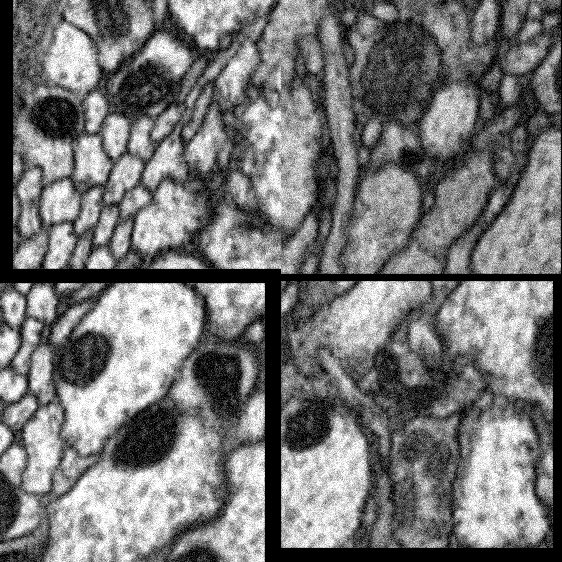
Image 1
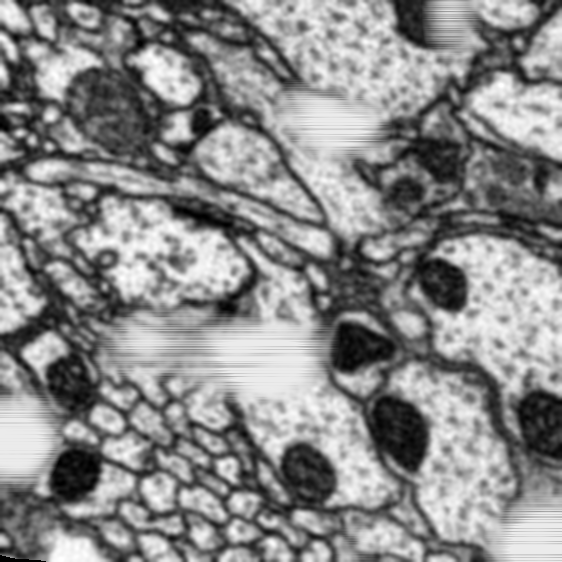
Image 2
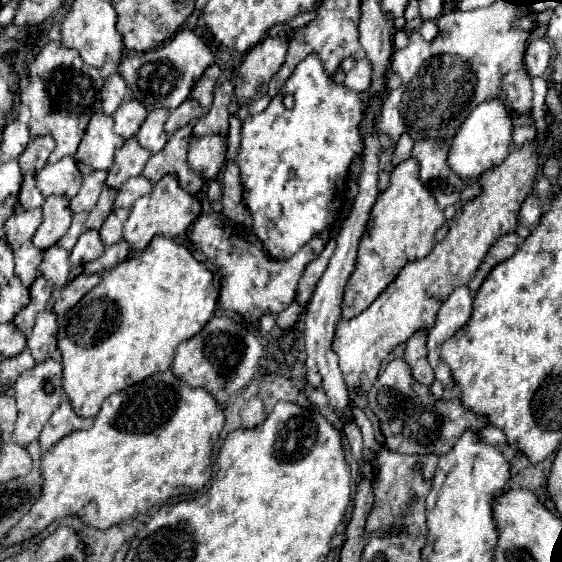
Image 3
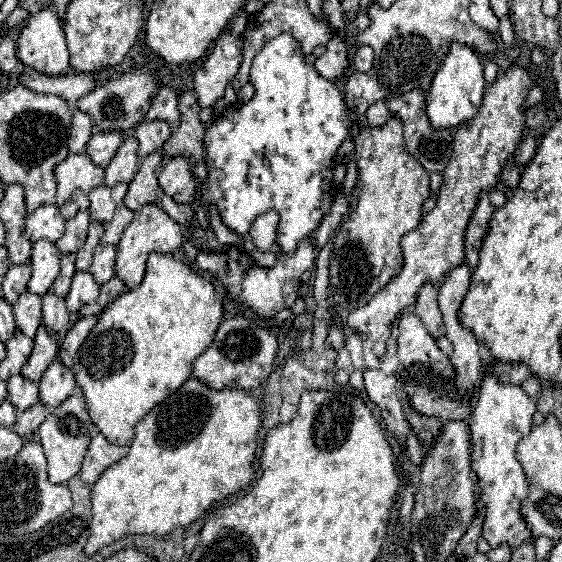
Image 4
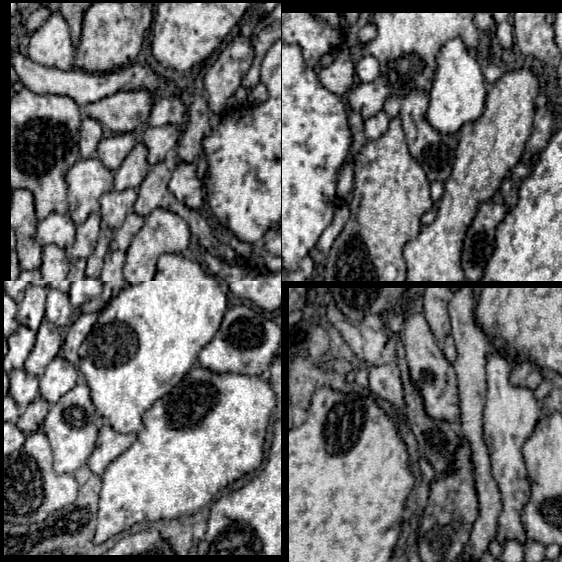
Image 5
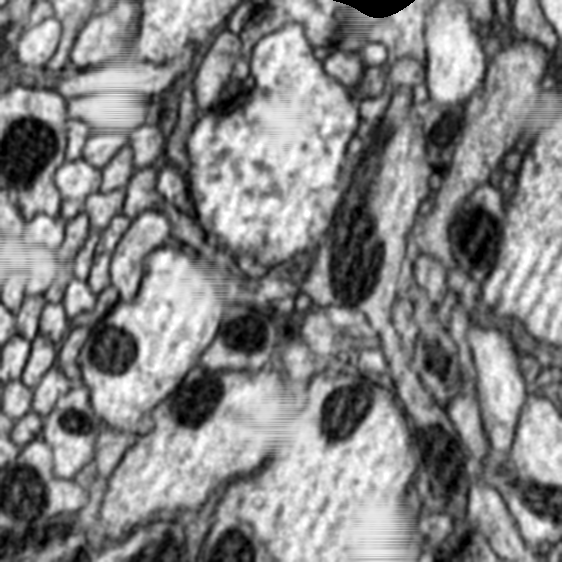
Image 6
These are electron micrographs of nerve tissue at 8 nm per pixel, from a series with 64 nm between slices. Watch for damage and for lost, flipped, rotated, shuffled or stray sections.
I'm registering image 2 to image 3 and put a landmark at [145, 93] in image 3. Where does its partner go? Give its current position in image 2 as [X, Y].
[83, 402]

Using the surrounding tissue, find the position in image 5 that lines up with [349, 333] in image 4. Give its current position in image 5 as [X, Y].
[356, 339]

